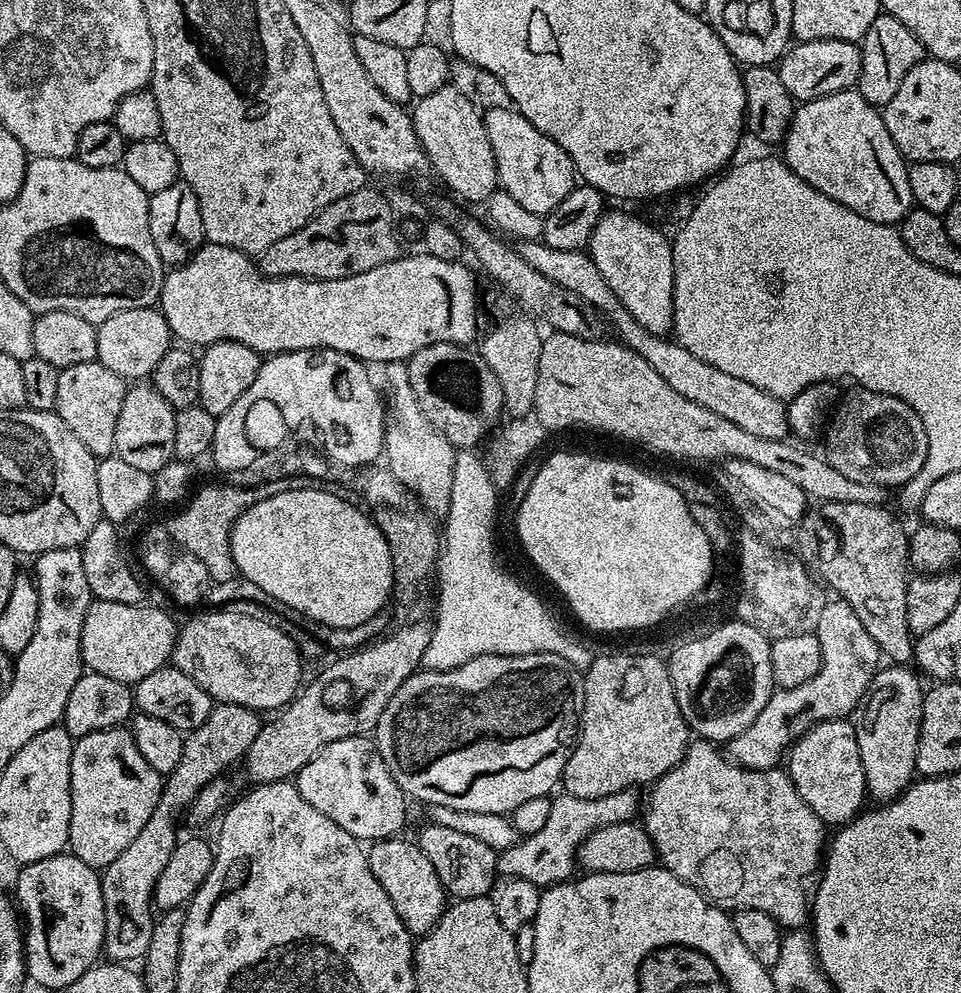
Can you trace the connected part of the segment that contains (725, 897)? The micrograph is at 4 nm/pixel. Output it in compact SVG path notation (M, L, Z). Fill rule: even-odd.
M712 742L689 743L688 752L682 758L682 762L678 762L678 766L674 766L674 770L670 770L661 780L657 780L655 784L651 785L649 792L652 793L649 794L648 800L646 796L646 803L642 808L642 826L654 842L659 863L676 875L679 880L690 885L691 888L697 888L703 896L708 897L709 901L715 902L725 909L762 910L762 914L770 914L770 918L774 918L781 929L803 929L810 920L808 879L812 875L815 877L821 871L822 857L826 852L826 836L824 840L826 826L820 821L818 814L814 814L814 810L810 810L810 806L806 806L806 802L802 802L802 794L798 794L798 790L794 790L794 782L788 777L788 773L783 767L777 766L766 770L743 768L741 764L737 764L735 760L725 755L721 749L720 753L716 748L719 747Z

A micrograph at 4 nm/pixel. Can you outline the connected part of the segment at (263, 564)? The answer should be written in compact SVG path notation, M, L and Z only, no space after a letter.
M290 489L286 493L275 494L272 498L266 498L264 501L251 505L234 522L232 532L229 534L229 548L236 564L236 571L243 579L254 582L254 586L266 590L270 598L274 598L281 605L285 604L286 607L293 608L298 615L305 616L305 621L313 624L325 624L337 630L359 626L379 612L385 611L392 594L392 551L388 545L388 538L382 534L375 520L363 507L350 501L344 501L342 498L336 498L334 494L322 489Z

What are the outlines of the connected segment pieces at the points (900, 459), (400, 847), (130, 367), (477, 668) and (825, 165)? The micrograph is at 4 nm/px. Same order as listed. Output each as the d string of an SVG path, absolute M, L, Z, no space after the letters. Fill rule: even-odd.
M857 387L836 404L826 425L823 455L850 482L883 484L885 489L903 486L926 462L928 439L922 418L906 402L884 392Z
M401 838L377 840L367 849L368 865L378 878L382 890L394 902L394 910L398 918L402 918L402 926L411 932L413 937L419 938L428 933L440 921L440 915L446 907L446 893L442 882L438 878L430 858L422 854L419 843Z
M156 306L122 310L106 318L97 327L96 337L96 359L102 366L106 366L106 370L114 370L114 374L118 374L125 382L140 382L151 377L158 362L162 362L162 358L174 344L170 326Z
M522 654L521 656L479 656L454 670L430 672L417 670L413 672L402 686L390 698L386 710L382 710L382 718L378 718L374 729L376 748L382 754L390 774L398 782L398 786L409 797L424 800L425 805L437 804L450 806L453 810L478 810L481 814L511 814L522 802L529 798L547 796L552 787L561 783L564 767L576 747L576 738L580 731L580 715L584 709L584 678L581 669L576 668L566 658L558 654Z
M859 90L835 92L822 98L803 101L792 115L782 151L784 163L790 166L790 170L794 170L794 174L798 174L798 178L810 182L814 190L822 190L826 198L834 198L834 202L854 210L854 214L870 218L870 222L899 225L914 207L910 194L908 164L898 146L894 146L890 130L886 130L881 109L866 102Z

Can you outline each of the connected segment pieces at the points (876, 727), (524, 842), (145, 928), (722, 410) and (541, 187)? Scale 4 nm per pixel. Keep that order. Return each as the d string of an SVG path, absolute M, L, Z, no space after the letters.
M893 663L892 668L881 667L873 676L866 694L858 702L858 706L852 712L852 729L856 732L858 742L858 754L862 758L862 770L868 787L867 795L872 796L873 801L887 802L896 800L908 789L917 775L916 755L918 754L918 734L922 722L922 710L924 709L925 685L920 685L920 680L911 672L911 667Z
M627 788L618 794L606 794L606 798L574 798L567 794L552 796L550 815L542 830L523 837L505 852L499 853L496 870L501 877L526 879L541 890L553 885L563 884L573 879L578 868L578 857L582 842L594 830L602 830L602 826L614 826L618 822L632 822L637 819L642 808L642 800L636 797L633 789Z
M217 703L210 718L206 718L202 726L185 735L182 758L178 758L178 766L174 766L174 770L167 773L162 784L160 801L158 806L154 806L154 814L150 814L146 826L142 826L138 838L134 838L134 842L130 842L130 846L126 846L126 850L122 850L122 854L118 854L114 862L110 862L110 866L102 869L100 885L106 910L103 955L109 961L143 961L150 946L154 923L154 886L158 882L158 874L162 874L166 862L170 862L170 854L174 854L178 843L176 819L187 813L196 795L211 780L223 777L224 771L235 760L236 763L243 761L250 750L250 742L258 738L261 723L261 717L253 709L237 704Z
M525 238L519 241L518 251L520 256L538 270L538 274L546 274L550 282L558 282L558 286L563 286L565 290L571 290L573 294L578 294L582 302L590 302L594 310L598 310L605 321L617 332L619 343L626 345L630 350L634 350L654 370L663 380L682 398L690 398L690 402L698 402L706 410L714 410L721 418L727 418L734 422L741 430L748 431L758 438L774 438L775 440L788 440L790 429L788 425L788 405L774 394L766 394L766 390L758 390L758 386L753 386L743 378L733 378L731 374L725 374L723 370L718 370L718 366L710 366L710 362L702 362L702 358L694 358L690 350L686 350L675 339L668 336L655 336L646 330L646 326L630 315L630 310L618 302L614 290L606 286L606 278L598 271L598 266L588 257L584 250L554 250L544 244L540 238Z
M489 108L483 113L486 134L494 150L499 187L511 194L525 210L546 217L578 183L570 154L538 130L521 112L512 108Z

